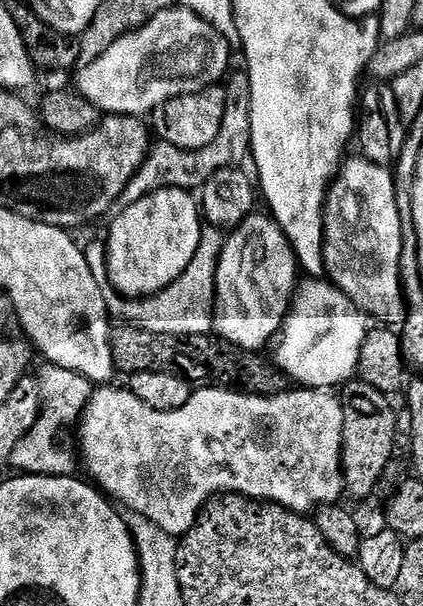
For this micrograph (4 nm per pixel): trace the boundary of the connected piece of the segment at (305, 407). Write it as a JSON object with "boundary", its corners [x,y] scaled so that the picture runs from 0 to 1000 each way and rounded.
{"boundary":[[[232,637],[222,640],[213,649],[213,660],[206,662],[203,673],[194,678],[194,690],[180,701],[187,746],[182,751],[189,754],[191,771],[194,766],[203,771],[206,782],[201,781],[201,784],[262,827],[281,825],[300,838],[300,847],[338,851],[350,861],[378,868],[378,875],[397,875],[397,881],[407,881],[414,888],[437,884],[468,858],[470,845],[499,825],[527,815],[579,818],[584,825],[657,832],[667,838],[678,838],[683,845],[707,848],[730,847],[764,832],[797,832],[811,823],[809,716],[813,713],[813,683],[806,682],[801,655],[778,645],[714,640],[695,644],[704,647],[667,647],[660,653],[626,653],[626,650],[589,653],[567,644],[470,639],[466,644],[452,645],[444,663],[435,670],[404,680],[381,680],[340,670],[340,663],[331,663],[331,657],[322,657],[322,650],[312,650],[296,639],[270,639]]]}

